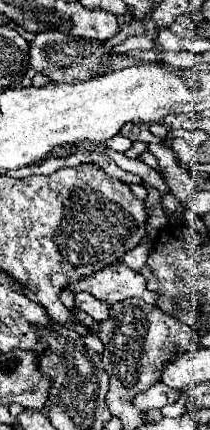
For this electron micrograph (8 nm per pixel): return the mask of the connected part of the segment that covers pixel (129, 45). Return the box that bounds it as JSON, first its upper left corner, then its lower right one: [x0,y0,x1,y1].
[113,37,154,53]

